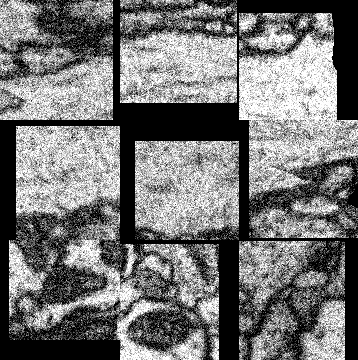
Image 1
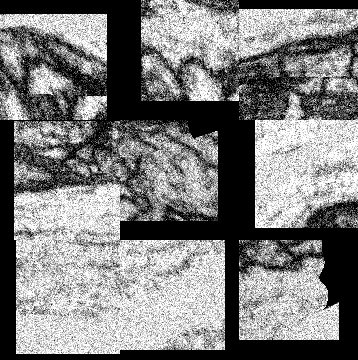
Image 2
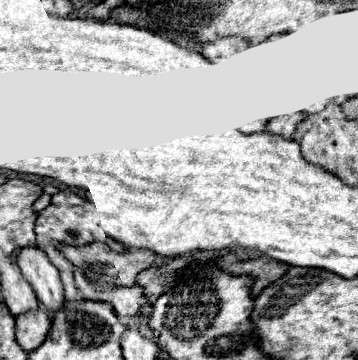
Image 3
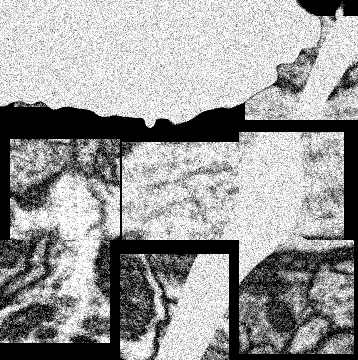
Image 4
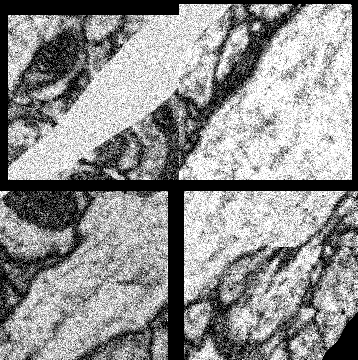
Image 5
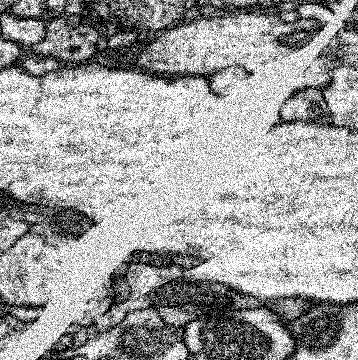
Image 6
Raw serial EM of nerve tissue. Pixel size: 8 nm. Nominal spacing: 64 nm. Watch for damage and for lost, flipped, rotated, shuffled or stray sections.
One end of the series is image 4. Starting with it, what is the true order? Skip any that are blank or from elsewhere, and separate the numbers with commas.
4, 5, 1, 3, 2, 6

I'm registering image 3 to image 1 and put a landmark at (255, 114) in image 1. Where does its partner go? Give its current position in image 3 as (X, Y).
(1, 40)

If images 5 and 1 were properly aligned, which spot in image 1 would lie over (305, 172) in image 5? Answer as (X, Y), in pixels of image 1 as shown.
(224, 70)

